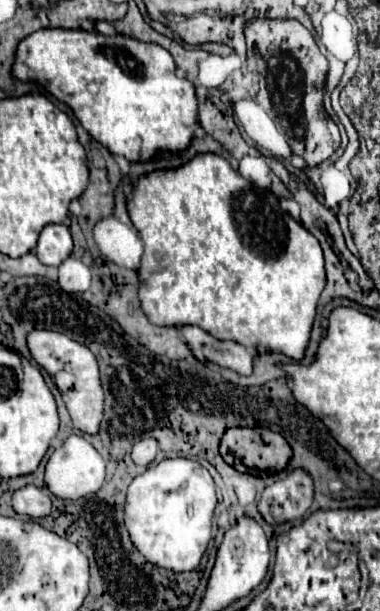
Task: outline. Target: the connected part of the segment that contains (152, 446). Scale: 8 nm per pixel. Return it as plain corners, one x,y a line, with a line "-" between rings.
143,438
139,440
135,446
133,446
133,462
139,464
139,466
147,466
155,460
155,454
157,454
157,448
159,444
155,442
155,438

